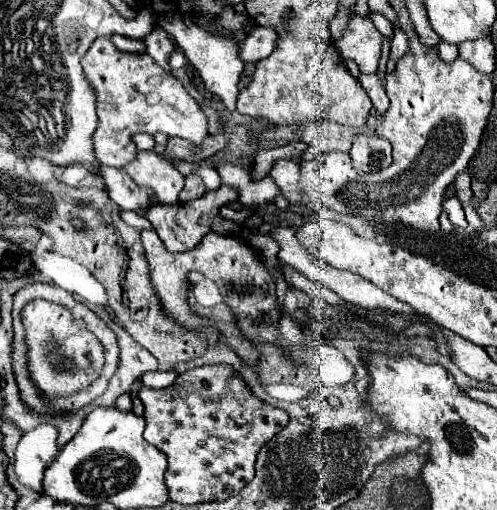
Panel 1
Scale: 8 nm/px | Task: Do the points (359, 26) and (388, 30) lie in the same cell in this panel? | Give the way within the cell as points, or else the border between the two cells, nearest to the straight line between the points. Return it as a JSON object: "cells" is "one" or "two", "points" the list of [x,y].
{"cells":"two","points":[[368,16],[372,20],[374,27],[376,27],[376,29],[380,31],[381,36],[383,36]]}

